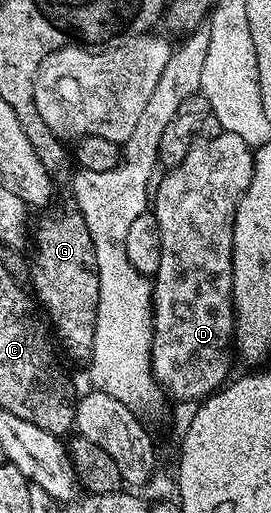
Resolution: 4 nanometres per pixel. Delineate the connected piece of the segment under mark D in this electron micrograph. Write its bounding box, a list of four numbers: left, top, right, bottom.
[151,131,254,401]

